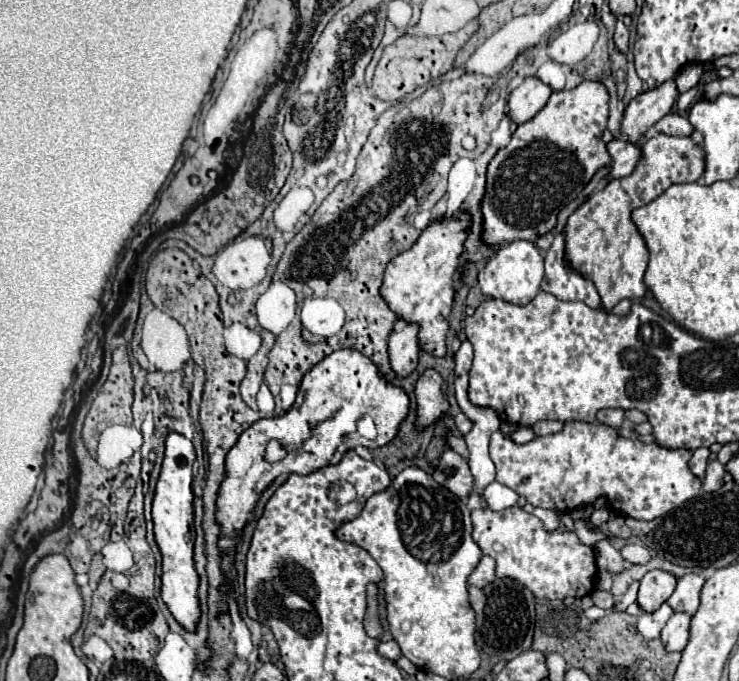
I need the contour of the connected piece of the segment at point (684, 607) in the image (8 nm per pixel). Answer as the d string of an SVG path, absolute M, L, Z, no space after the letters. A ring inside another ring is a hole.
M688 573L688 575L680 577L676 591L668 599L668 605L674 611L684 611L684 613L694 615L698 609L698 603L700 603L700 591L704 587L704 581L706 581L706 577L700 573Z

